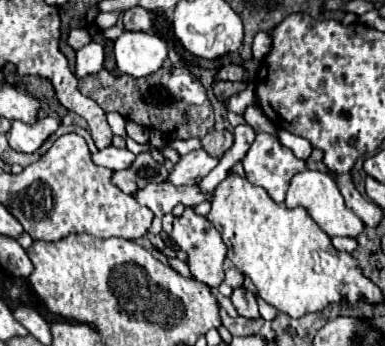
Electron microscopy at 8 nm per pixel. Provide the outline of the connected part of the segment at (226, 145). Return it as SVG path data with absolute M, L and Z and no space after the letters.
M221 129L221 131L209 131L203 139L201 139L201 143L203 143L203 149L209 153L209 155L213 155L213 157L221 157L225 151L229 151L231 149L231 145L233 145L233 133L231 131L227 131L227 129Z

